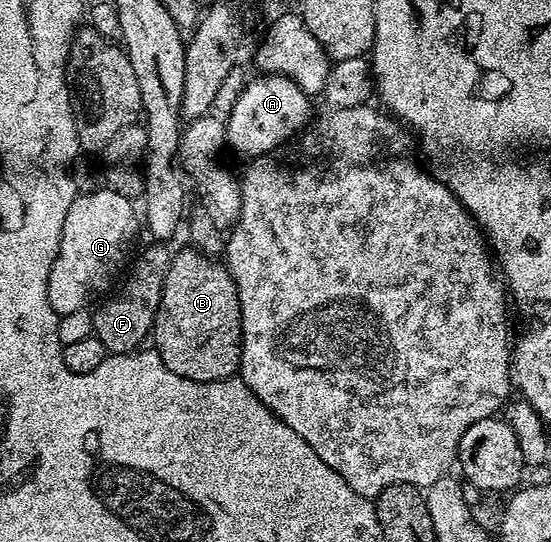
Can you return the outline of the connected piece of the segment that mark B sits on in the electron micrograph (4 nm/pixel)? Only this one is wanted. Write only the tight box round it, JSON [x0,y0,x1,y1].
[150,247,242,381]

